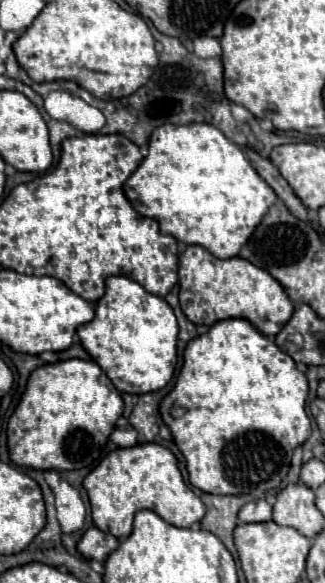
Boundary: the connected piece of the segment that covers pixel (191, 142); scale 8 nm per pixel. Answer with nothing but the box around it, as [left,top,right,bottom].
[124,123,276,259]

